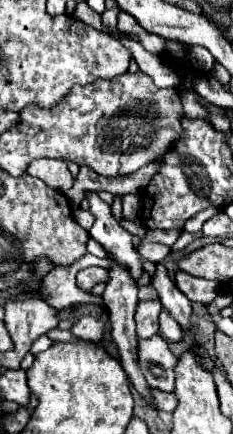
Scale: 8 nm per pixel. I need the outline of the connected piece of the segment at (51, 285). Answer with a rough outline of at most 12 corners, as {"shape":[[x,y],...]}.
{"shape":[[85,255],[71,269],[55,267],[39,289],[55,309],[69,305],[104,307],[101,296],[85,295],[75,283],[77,269],[110,265]]}

